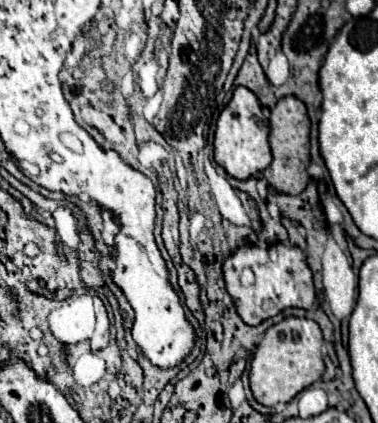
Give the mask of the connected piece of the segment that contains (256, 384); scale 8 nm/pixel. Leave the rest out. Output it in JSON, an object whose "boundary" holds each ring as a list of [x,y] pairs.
{"boundary":[[[284,318],[282,322],[270,326],[264,338],[256,346],[250,362],[250,388],[256,402],[264,406],[276,406],[290,402],[300,390],[314,384],[322,372],[324,362],[320,356],[322,332],[316,322],[306,318]]]}

